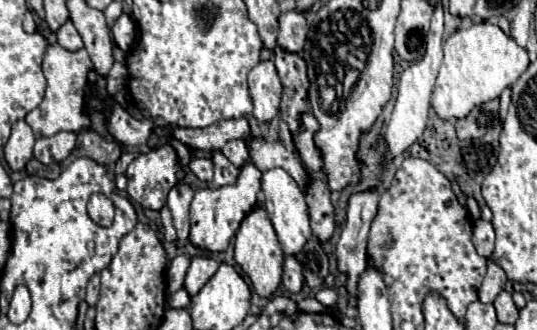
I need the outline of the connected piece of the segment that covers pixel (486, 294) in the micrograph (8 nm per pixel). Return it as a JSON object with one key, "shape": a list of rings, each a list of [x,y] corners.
{"shape":[[[489,259],[487,261],[487,275],[485,275],[481,291],[479,291],[479,301],[481,303],[493,303],[495,297],[503,291],[505,283],[507,283],[505,271],[493,259]]]}

